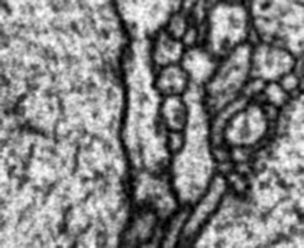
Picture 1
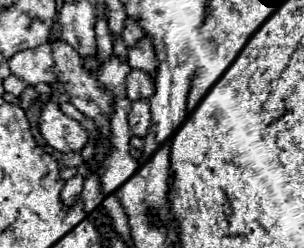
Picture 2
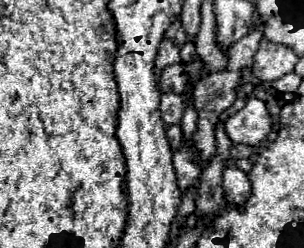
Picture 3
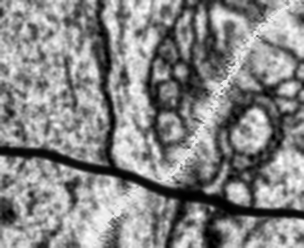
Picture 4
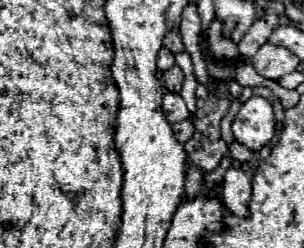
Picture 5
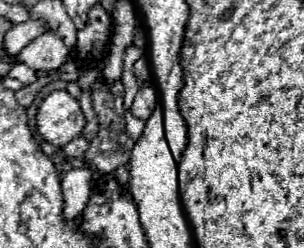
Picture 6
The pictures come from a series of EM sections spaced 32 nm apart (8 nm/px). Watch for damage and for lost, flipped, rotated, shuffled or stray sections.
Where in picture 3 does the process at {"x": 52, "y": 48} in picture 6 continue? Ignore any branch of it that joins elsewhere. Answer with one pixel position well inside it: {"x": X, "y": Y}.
{"x": 271, "y": 62}

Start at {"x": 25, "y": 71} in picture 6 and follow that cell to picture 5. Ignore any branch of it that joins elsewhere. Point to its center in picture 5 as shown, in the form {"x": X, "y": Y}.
{"x": 290, "y": 82}

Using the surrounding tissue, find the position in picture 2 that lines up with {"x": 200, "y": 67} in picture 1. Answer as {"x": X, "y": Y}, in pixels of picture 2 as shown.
{"x": 110, "y": 74}

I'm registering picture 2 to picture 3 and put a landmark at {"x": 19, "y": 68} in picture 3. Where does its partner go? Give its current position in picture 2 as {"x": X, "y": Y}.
{"x": 283, "y": 67}

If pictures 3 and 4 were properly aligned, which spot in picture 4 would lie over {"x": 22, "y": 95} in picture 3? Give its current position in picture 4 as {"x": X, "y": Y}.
{"x": 16, "y": 113}

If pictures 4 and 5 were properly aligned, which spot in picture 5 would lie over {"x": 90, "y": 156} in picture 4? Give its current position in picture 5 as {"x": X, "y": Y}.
{"x": 96, "y": 141}

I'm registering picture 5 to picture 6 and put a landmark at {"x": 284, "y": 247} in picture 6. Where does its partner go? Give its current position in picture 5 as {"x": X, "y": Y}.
{"x": 4, "y": 240}

